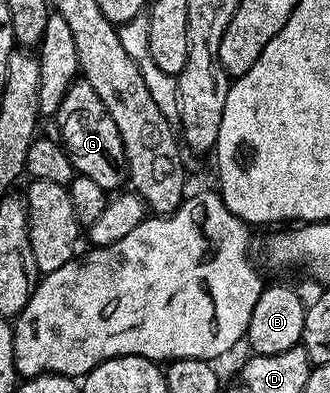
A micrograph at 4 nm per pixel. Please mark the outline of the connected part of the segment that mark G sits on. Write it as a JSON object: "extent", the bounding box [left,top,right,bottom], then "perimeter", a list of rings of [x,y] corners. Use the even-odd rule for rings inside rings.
{"extent":[54,76,128,192],"perimeter":[[[83,76],[77,77],[70,84],[66,96],[62,96],[54,121],[60,125],[59,141],[79,177],[94,180],[94,184],[102,184],[102,188],[109,192],[116,192],[120,185],[125,185],[128,167],[124,165],[124,145],[118,124],[114,124],[106,104],[102,104],[102,96],[94,92],[94,87]]]}

